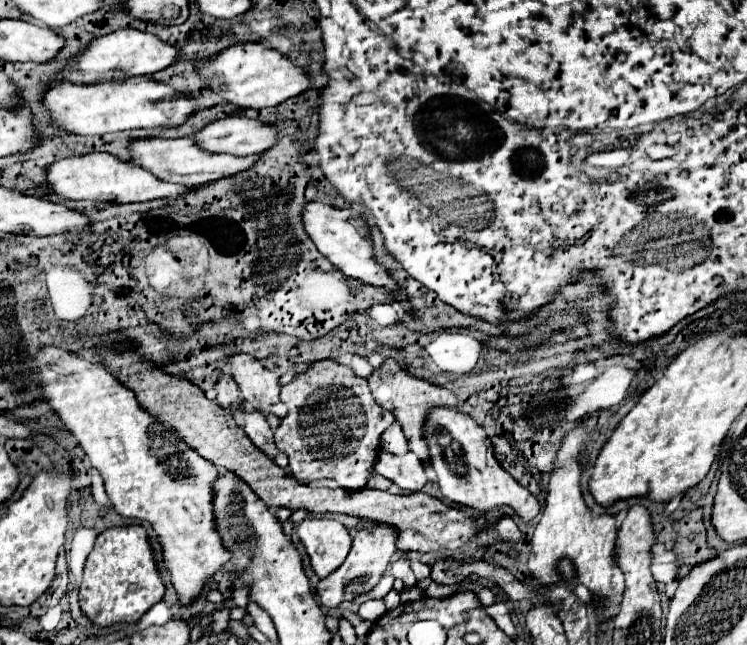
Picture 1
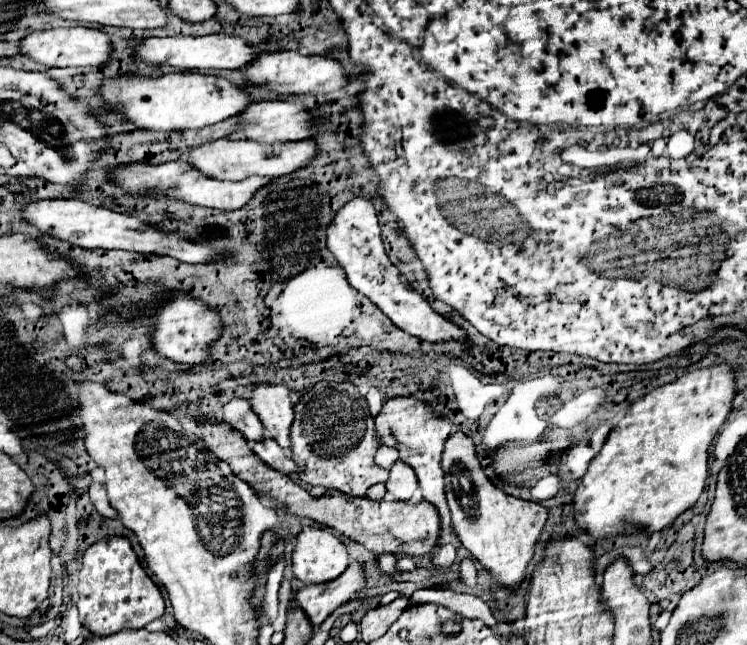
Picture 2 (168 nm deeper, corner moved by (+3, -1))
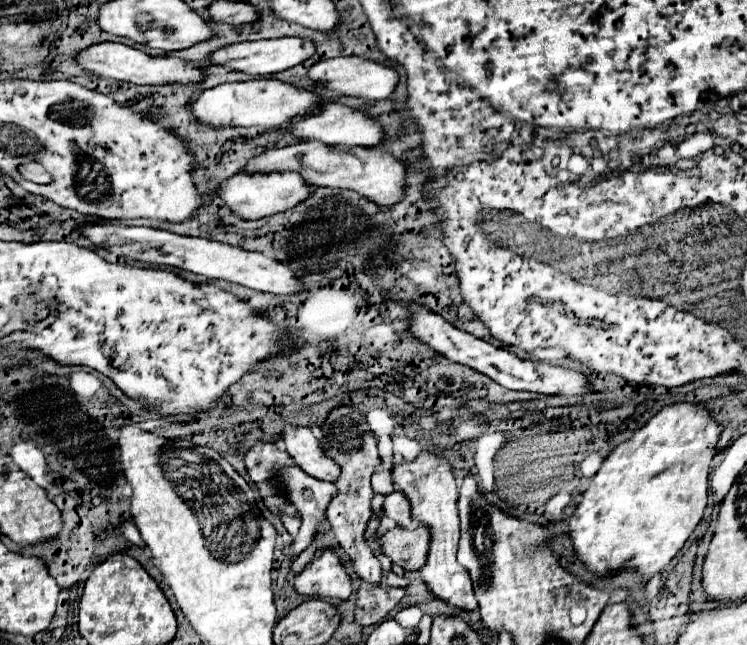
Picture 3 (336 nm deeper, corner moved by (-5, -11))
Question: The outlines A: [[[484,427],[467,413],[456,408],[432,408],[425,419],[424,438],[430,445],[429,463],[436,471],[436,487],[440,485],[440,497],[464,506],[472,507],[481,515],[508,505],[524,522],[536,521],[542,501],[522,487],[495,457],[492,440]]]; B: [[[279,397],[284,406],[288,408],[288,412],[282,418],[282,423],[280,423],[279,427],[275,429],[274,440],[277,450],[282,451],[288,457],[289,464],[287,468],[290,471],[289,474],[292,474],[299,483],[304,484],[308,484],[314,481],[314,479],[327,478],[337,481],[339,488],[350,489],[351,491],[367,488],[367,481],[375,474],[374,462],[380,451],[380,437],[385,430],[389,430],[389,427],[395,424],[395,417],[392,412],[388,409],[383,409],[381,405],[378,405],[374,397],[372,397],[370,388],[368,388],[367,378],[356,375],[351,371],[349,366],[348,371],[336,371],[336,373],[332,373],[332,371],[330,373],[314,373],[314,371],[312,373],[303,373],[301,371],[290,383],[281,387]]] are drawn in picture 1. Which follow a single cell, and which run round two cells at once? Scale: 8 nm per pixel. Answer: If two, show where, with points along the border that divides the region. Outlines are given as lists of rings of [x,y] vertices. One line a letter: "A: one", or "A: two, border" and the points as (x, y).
A: one
B: one

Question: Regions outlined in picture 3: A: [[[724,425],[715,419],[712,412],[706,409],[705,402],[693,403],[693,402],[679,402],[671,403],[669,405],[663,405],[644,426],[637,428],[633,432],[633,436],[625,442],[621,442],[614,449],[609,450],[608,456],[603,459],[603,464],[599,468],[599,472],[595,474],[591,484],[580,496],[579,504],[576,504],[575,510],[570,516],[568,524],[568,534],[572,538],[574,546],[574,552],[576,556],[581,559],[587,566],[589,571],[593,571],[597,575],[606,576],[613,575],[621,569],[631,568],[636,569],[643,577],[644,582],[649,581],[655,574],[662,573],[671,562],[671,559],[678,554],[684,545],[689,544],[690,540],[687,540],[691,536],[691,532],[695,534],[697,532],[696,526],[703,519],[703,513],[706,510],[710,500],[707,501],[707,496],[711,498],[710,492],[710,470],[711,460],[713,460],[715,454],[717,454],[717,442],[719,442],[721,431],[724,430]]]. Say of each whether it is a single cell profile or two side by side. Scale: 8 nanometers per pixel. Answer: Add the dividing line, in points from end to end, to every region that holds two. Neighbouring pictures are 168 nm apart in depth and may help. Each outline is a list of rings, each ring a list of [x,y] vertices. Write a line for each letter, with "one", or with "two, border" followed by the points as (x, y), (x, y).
A: one

